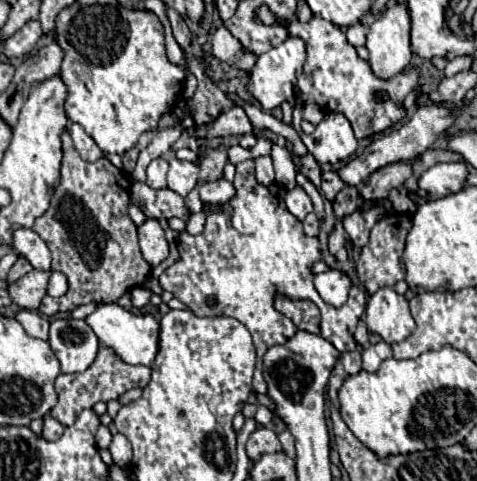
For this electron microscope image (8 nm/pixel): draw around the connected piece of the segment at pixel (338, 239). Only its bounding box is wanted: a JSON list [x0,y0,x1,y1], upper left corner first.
[329,223,345,255]

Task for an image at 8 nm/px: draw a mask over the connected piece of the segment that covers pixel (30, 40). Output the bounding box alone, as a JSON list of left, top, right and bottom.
[3,21,41,61]

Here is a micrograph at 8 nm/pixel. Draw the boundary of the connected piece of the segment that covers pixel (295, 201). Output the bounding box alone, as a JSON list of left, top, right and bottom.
[285,185,313,221]

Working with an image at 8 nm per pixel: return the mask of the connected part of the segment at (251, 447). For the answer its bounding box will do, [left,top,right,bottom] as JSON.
[247,427,281,461]

